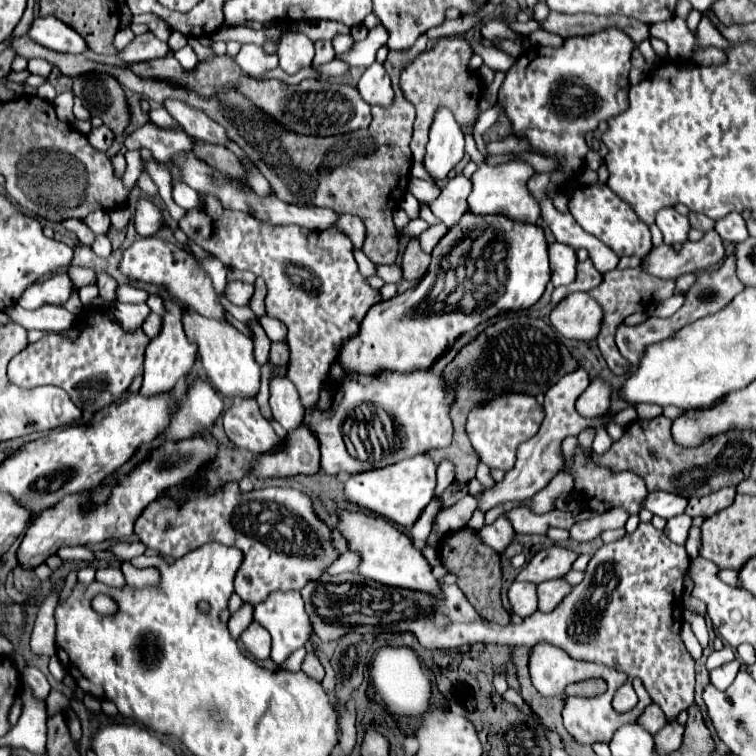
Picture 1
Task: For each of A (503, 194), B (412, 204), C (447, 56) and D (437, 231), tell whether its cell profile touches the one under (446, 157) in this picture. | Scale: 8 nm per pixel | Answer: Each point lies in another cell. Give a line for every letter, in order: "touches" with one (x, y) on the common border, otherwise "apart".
A: touches (464, 142)
B: apart
C: touches (432, 123)
D: apart

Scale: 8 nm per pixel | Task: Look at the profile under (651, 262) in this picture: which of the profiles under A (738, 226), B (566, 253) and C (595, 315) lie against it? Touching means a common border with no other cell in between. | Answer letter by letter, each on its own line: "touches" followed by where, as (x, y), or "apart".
A: touches (718, 235)
B: apart
C: apart

